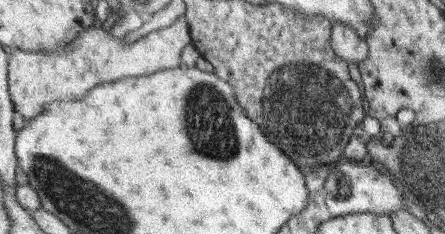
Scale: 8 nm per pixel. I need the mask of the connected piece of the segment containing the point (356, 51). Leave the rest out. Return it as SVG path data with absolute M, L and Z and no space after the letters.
M332 22L332 49L347 62L359 64L369 55L367 42L356 35L356 31L347 24Z

